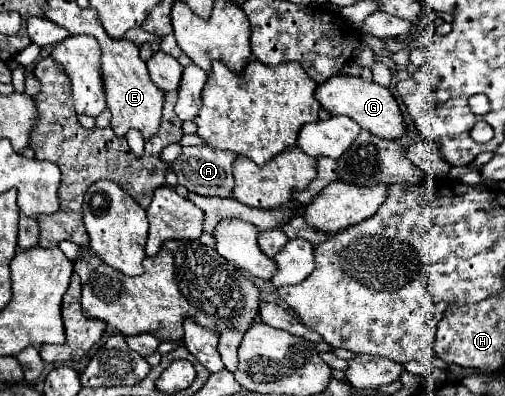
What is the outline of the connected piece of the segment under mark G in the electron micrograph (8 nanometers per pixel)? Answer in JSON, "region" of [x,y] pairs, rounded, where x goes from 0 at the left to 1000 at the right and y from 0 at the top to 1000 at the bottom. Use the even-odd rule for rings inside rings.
{"region":[[[667,189],[636,210],[628,220],[624,245],[640,265],[640,275],[648,275],[655,290],[687,290],[699,306],[707,306],[715,326],[727,326],[747,346],[790,351],[802,341],[802,306],[790,260],[782,255],[778,235],[766,220],[754,220],[743,205],[723,205],[715,194],[695,194],[695,189]]]}

